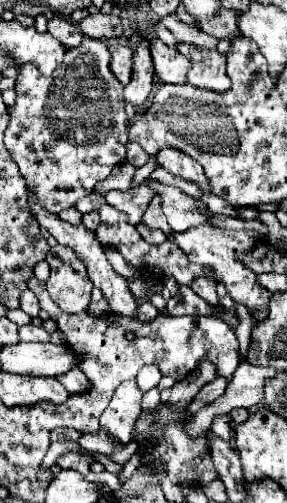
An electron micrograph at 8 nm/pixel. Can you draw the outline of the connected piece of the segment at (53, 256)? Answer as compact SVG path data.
M55 245L49 249L45 261L51 265L51 277L47 279L47 291L51 299L65 313L87 311L93 283L87 277L87 269L75 251L63 245Z

